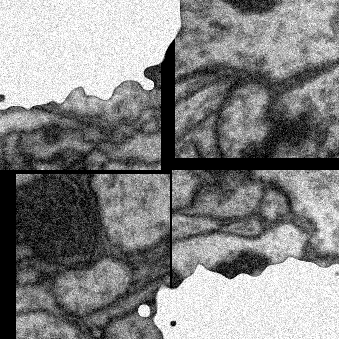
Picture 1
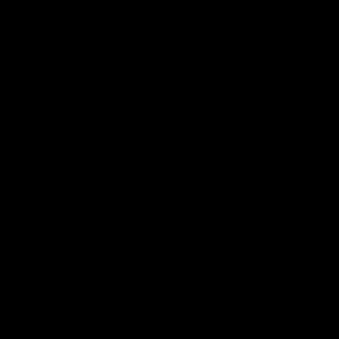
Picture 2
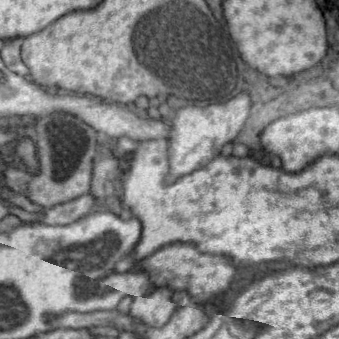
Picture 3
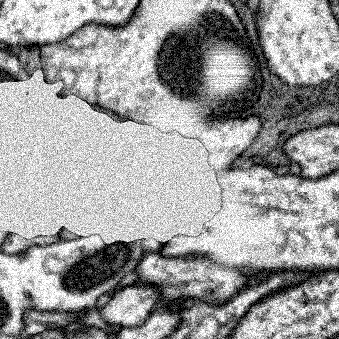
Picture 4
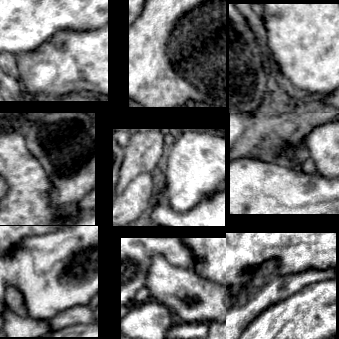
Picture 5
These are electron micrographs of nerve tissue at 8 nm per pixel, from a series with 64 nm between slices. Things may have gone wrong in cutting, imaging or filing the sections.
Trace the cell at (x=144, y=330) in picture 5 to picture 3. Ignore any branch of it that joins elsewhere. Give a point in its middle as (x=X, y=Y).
(x=155, y=307)

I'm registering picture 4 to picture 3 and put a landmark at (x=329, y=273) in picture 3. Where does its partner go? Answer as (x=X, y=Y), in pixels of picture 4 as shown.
(x=338, y=276)

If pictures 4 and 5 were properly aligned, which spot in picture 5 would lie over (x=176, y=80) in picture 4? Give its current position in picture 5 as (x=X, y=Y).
(x=181, y=62)

